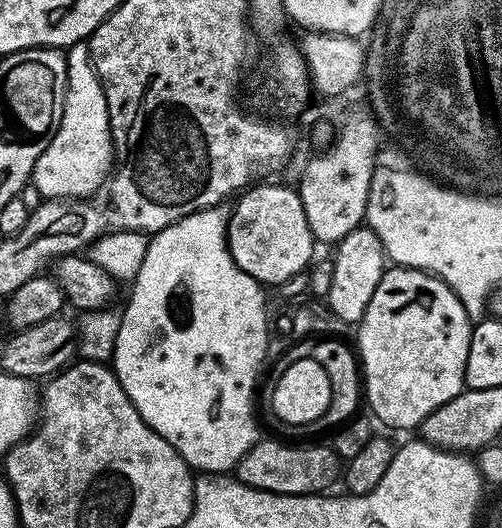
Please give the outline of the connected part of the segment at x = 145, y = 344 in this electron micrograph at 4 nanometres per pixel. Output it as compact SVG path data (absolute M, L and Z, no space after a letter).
M222 206L200 208L149 237L144 262L140 262L140 270L129 285L130 301L127 302L126 309L120 312L112 357L112 371L118 377L118 383L122 385L126 397L134 403L134 408L142 415L142 421L153 432L160 434L160 438L167 440L184 457L191 469L198 471L199 468L199 473L202 474L226 474L237 469L238 464L248 454L248 450L252 450L252 446L258 443L260 433L258 433L258 420L254 417L254 387L258 384L258 371L266 360L266 343L269 342L270 336L272 337L271 329L268 327L268 316L266 320L266 300L262 297L263 285L253 280L244 270L240 270L240 266L236 266L230 253L230 246L226 243L228 212L223 208Z

